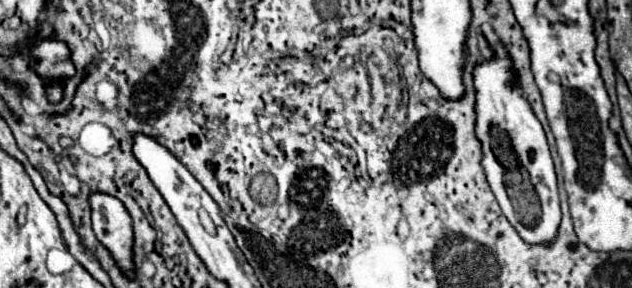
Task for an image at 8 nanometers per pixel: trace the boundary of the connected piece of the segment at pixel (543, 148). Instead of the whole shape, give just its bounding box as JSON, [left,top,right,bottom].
[473,51,561,243]

